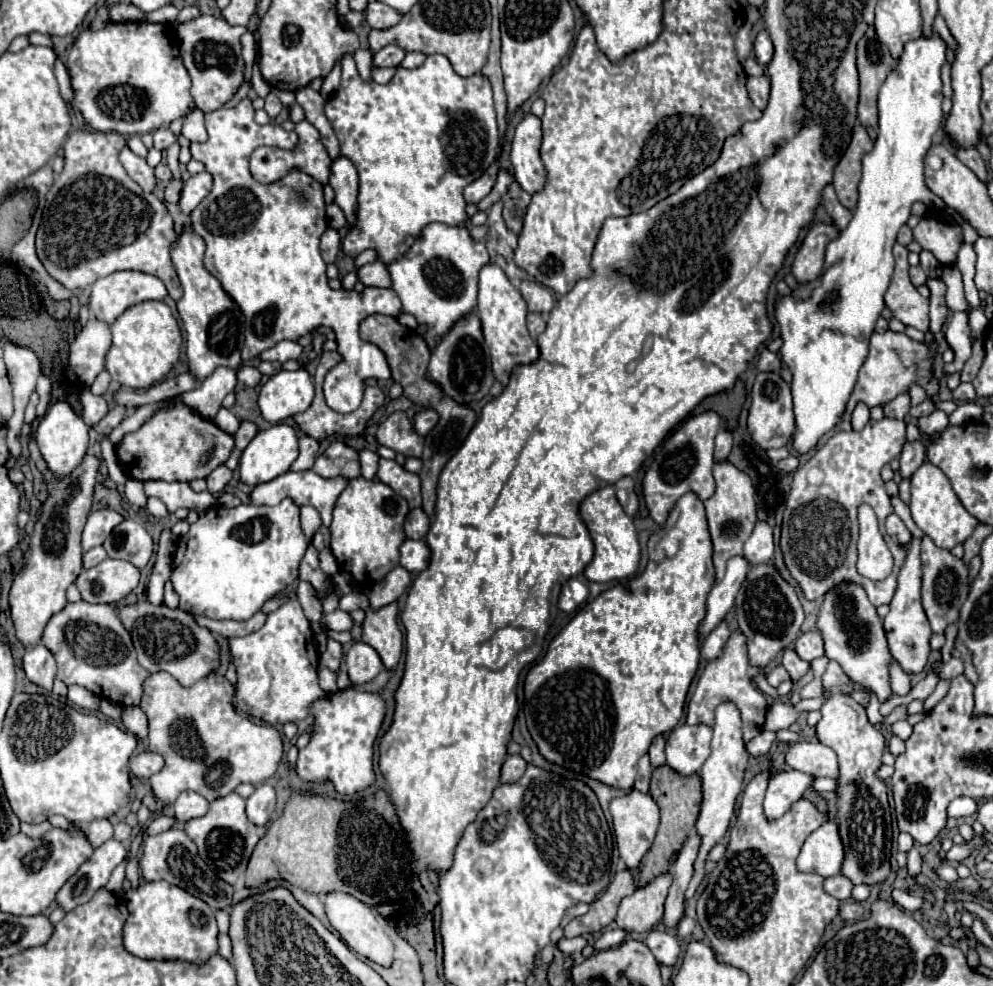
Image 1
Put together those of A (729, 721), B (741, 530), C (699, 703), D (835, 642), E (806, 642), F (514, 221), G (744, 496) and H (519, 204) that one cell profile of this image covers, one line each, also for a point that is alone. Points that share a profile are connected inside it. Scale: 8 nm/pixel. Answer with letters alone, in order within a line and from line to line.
A
B G
C
D
E
F H

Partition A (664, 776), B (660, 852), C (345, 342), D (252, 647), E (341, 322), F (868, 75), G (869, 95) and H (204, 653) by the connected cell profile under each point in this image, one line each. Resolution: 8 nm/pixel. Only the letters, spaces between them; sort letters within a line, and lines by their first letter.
A B
C E
D
F G
H

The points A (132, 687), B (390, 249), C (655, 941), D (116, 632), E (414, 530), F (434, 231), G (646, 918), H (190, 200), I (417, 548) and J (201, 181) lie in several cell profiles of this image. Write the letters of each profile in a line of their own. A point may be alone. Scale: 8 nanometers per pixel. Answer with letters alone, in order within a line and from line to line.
A D
B
C
E
F
G
H J
I

